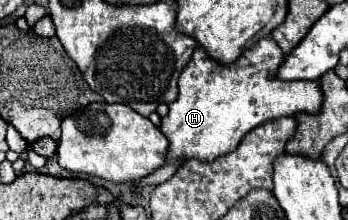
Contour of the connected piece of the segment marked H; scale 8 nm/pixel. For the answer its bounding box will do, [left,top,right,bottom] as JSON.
[159,38,321,164]

